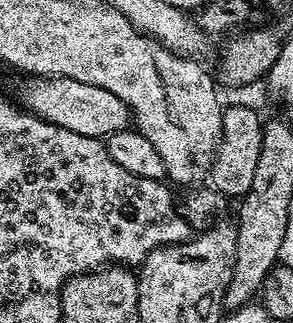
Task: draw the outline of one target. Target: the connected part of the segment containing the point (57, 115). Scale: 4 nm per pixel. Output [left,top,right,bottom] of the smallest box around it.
[22,77,131,139]

